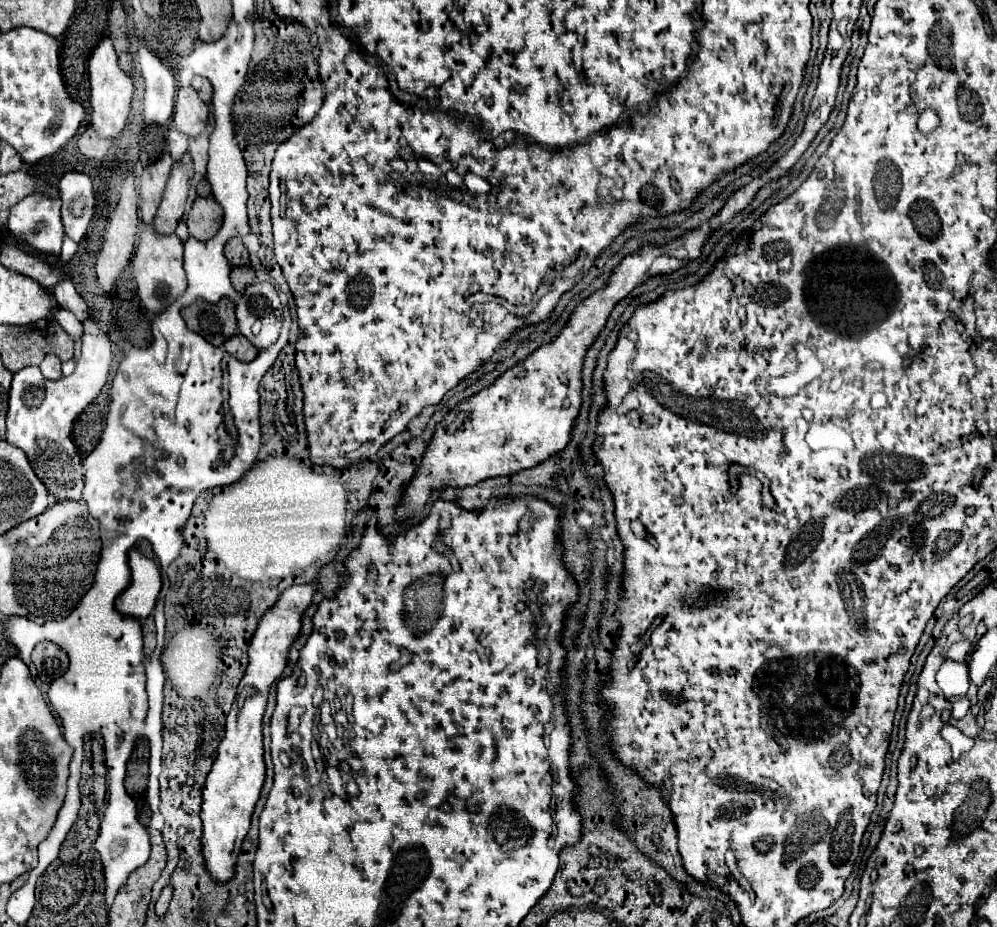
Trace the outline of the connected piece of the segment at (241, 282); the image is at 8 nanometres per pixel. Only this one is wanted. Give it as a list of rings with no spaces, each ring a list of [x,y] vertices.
[[[234,266],[230,278],[232,278],[232,286],[238,292],[244,292],[244,288],[254,282],[254,270],[252,266]]]

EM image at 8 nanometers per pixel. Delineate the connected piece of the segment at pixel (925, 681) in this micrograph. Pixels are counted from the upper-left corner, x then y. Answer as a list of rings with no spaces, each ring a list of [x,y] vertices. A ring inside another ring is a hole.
[[[936,640],[934,648],[932,648],[932,652],[928,654],[926,664],[924,664],[922,672],[920,672],[920,678],[918,678],[918,686],[928,688],[930,692],[936,692],[936,680],[934,680],[934,676],[936,676],[936,672],[938,672],[938,658],[936,658],[936,656],[938,656],[938,644],[940,644],[940,640]]]

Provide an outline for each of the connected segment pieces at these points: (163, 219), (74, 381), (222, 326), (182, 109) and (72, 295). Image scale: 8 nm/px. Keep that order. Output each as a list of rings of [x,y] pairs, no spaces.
[[[186,152],[172,164],[172,172],[170,172],[158,214],[154,218],[154,228],[158,234],[172,234],[176,230],[178,220],[182,218],[182,212],[184,212],[192,176],[194,176],[194,166],[192,166],[190,154]]]
[[[92,336],[92,354],[82,348],[74,374],[60,380],[46,380],[38,368],[28,366],[14,374],[10,388],[10,406],[6,414],[6,440],[24,450],[36,476],[48,494],[58,500],[80,500],[84,480],[80,474],[78,450],[72,442],[74,420],[92,404],[108,380],[112,350],[110,342]]]
[[[222,298],[218,304],[196,300],[194,304],[182,308],[182,318],[190,330],[204,336],[214,346],[222,346],[236,334],[234,304],[228,298]]]
[[[180,86],[176,90],[172,122],[176,130],[182,130],[188,136],[198,136],[204,132],[200,128],[206,128],[208,106],[198,98],[192,86]]]
[[[66,280],[64,284],[58,284],[58,286],[54,288],[54,298],[56,298],[56,302],[58,302],[62,308],[74,312],[79,321],[83,322],[89,317],[86,302],[84,302],[82,296],[74,290],[74,284],[72,284],[70,280]]]

